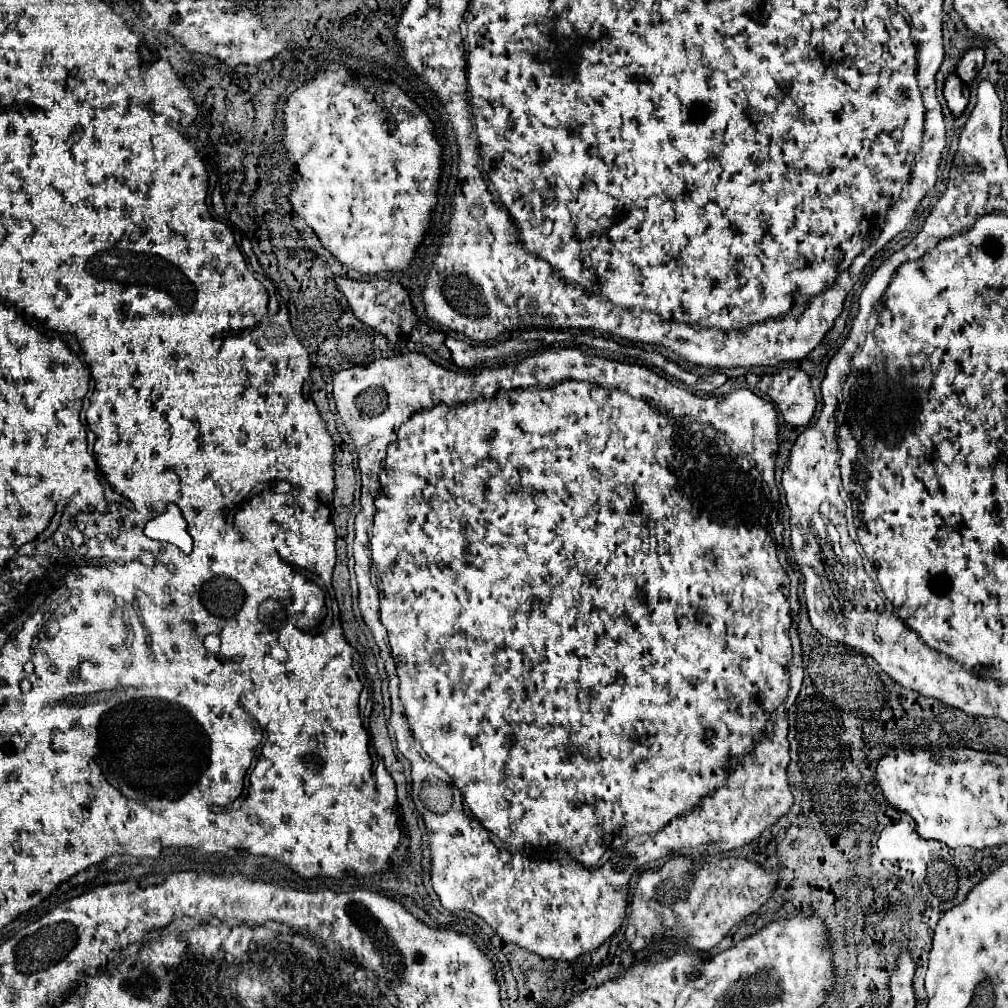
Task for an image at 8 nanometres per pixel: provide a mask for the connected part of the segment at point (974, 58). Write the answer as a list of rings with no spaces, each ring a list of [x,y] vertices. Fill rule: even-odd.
[[[978,47],[976,49],[970,49],[960,59],[958,69],[956,69],[956,75],[962,79],[962,83],[970,85],[974,81],[974,77],[978,75],[978,71],[982,69],[982,65],[984,65],[984,51],[978,49]]]

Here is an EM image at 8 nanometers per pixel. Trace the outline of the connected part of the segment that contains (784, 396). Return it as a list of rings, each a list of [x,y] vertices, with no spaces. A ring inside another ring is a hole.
[[[790,367],[774,375],[760,375],[758,391],[774,401],[784,419],[794,427],[808,425],[816,411],[810,377],[802,369]]]

